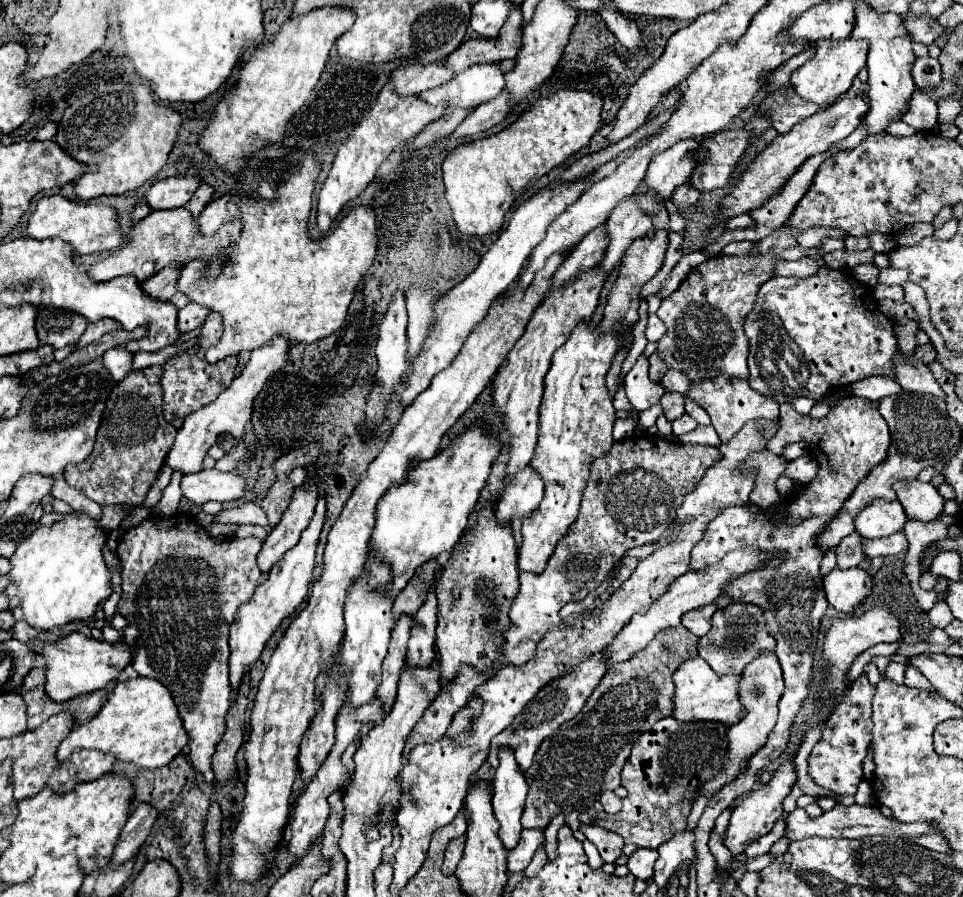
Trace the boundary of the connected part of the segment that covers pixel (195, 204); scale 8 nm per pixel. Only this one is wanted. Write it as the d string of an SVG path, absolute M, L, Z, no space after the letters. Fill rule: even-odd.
M200 184L200 188L194 192L194 196L190 198L190 202L188 202L188 212L192 214L192 218L198 218L200 216L200 212L206 208L206 204L210 202L210 198L212 198L212 186L208 186L208 184Z

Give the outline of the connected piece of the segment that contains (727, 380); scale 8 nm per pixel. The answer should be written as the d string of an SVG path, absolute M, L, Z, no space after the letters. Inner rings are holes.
M716 376L714 380L690 384L690 390L686 392L686 396L692 398L698 406L702 406L708 412L712 426L716 428L722 442L728 442L748 420L754 420L754 418L778 420L778 414L768 414L768 412L778 412L778 402L772 400L770 396L764 396L752 390L746 380L734 380L730 376Z

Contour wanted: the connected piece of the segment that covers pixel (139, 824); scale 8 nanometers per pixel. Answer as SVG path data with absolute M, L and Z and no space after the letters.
M148 804L138 806L134 810L134 814L128 818L128 822L122 828L120 838L116 842L116 848L114 848L114 854L110 860L112 866L122 866L136 856L138 848L148 838L150 828L156 822L156 816L158 816L158 812L154 808L150 808Z

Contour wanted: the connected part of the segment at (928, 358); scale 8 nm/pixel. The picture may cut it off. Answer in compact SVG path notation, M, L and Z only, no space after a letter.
M924 344L924 346L918 346L914 350L914 358L916 360L922 360L922 364L930 364L936 360L936 350L934 350L934 344Z

